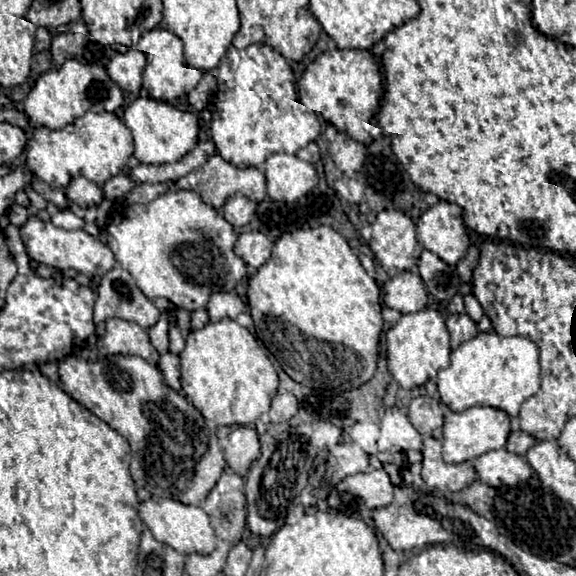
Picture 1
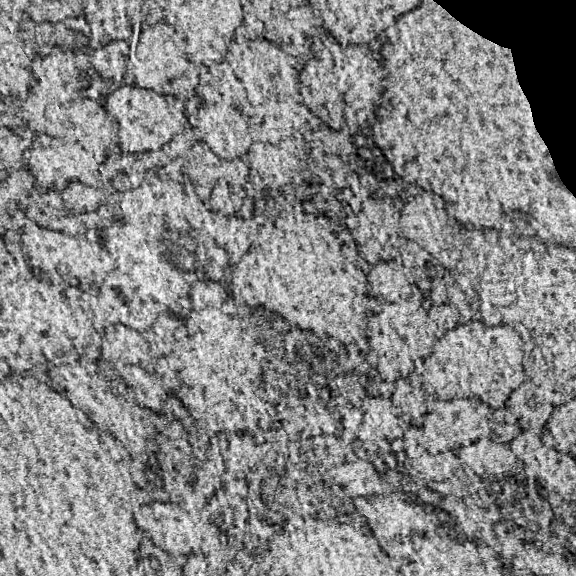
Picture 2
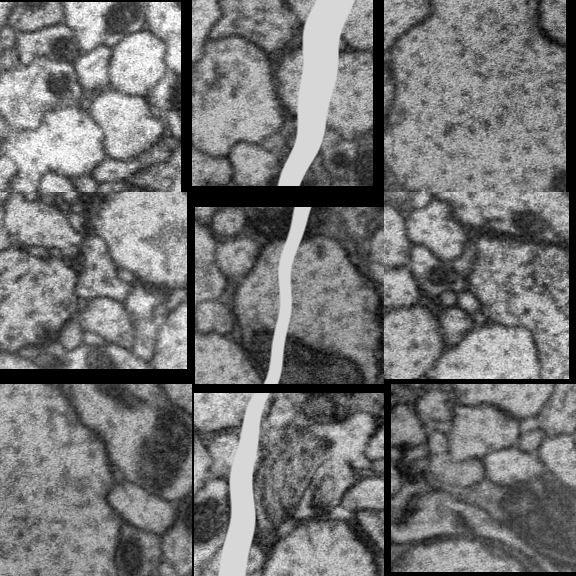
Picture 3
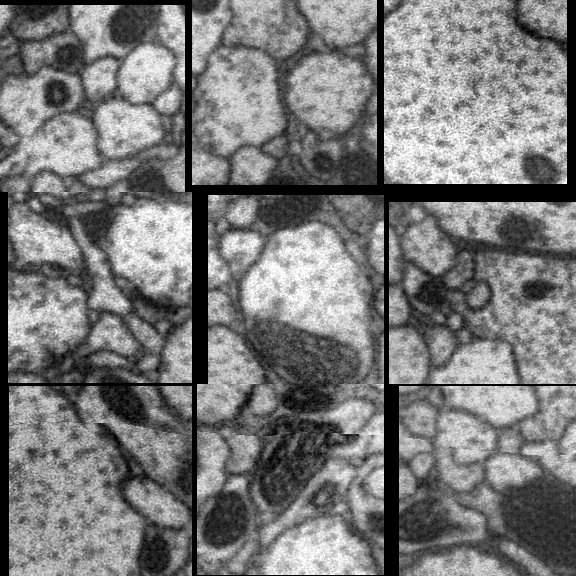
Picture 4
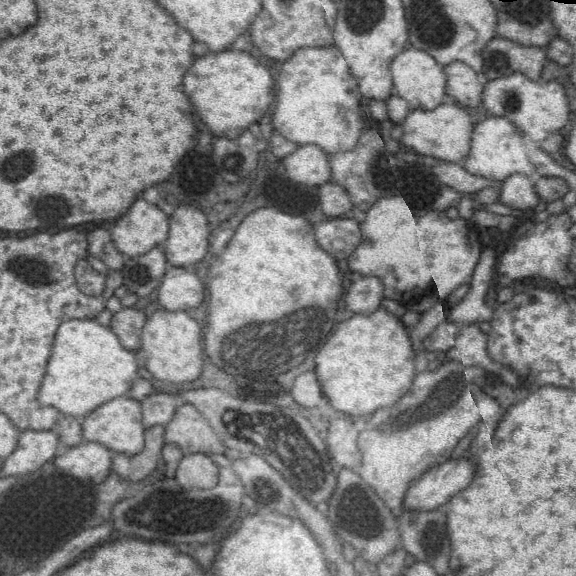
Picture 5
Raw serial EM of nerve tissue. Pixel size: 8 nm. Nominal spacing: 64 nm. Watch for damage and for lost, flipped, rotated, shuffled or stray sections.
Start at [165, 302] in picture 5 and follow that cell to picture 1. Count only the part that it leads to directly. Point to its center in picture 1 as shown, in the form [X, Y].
[407, 294]

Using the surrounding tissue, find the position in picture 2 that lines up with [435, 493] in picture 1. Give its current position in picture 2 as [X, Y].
[419, 481]

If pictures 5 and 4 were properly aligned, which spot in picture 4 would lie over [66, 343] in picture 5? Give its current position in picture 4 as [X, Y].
[501, 362]

